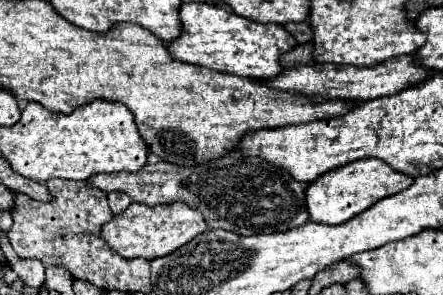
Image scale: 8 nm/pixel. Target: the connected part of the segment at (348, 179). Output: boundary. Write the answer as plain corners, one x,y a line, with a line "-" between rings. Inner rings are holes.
362,158
358,162
350,162
346,166
340,166
332,172
326,172
324,176
318,176
316,180
308,182
306,188
306,208
312,222
322,224
344,224
356,214
368,210
378,200
398,194
404,188
408,188
414,182
412,176
404,176
396,170
392,170
388,164
376,158

